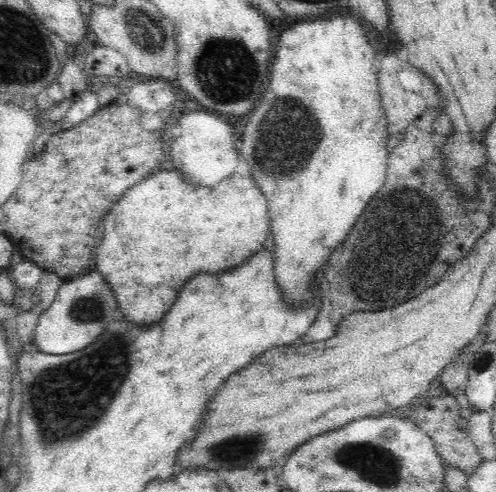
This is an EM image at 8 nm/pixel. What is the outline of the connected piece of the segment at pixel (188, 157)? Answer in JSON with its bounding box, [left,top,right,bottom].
[167,109,236,186]

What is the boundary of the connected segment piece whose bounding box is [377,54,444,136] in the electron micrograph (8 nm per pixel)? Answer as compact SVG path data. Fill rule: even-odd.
M396 54L384 55L377 79L379 80L381 103L387 118L387 131L392 136L399 132L404 133L410 123L422 116L422 112L426 111L426 108L440 106L444 112L444 102L438 94L435 82L432 82L432 79L420 69L412 66L408 60L398 59Z

